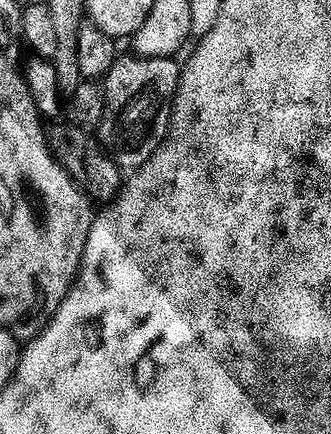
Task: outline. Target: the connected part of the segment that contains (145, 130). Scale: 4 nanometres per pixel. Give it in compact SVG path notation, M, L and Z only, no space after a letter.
M135 54L117 55L110 70L102 77L104 109L98 139L105 152L122 170L135 170L158 150L168 135L172 100L180 81L179 63L170 56L146 58Z

